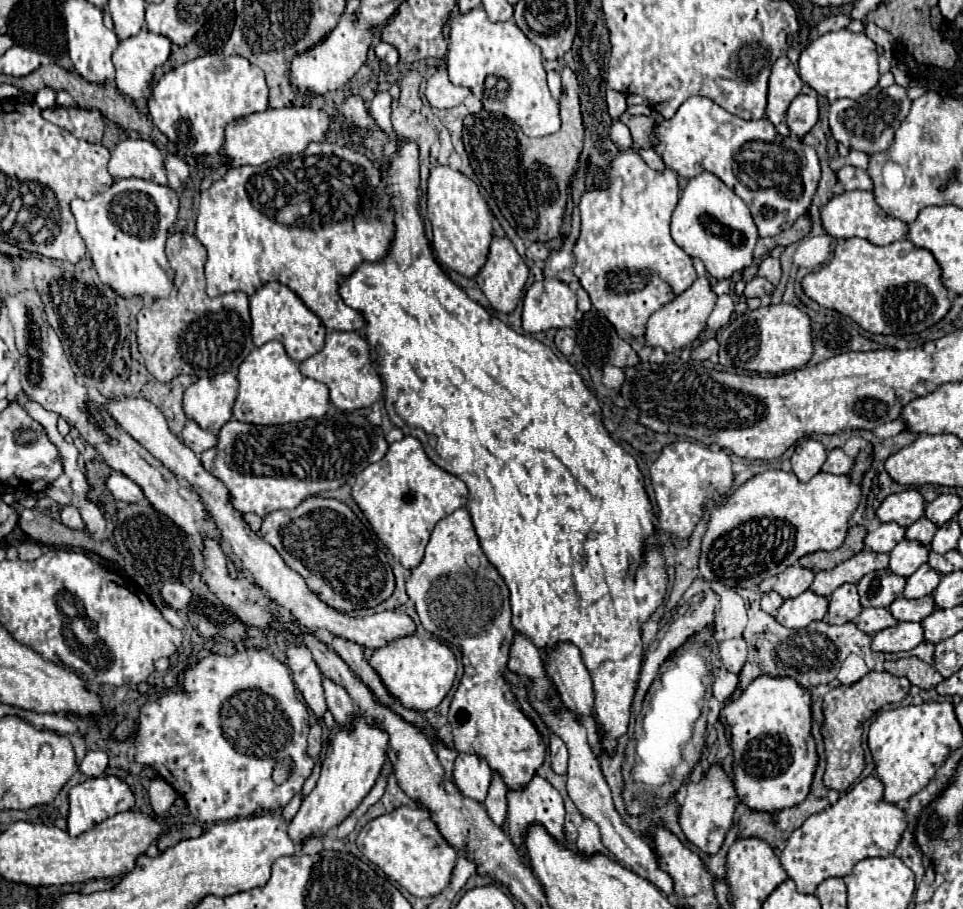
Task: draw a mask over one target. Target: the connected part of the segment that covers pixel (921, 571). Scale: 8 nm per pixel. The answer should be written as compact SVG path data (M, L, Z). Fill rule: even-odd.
M923 563L911 577L907 577L907 585L903 589L905 599L921 599L933 593L933 589L939 585L941 575L933 571L927 563Z

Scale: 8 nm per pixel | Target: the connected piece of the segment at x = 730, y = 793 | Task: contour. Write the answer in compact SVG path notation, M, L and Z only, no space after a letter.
M711 767L709 773L699 783L689 783L687 797L679 815L679 825L687 841L691 841L703 853L715 855L721 849L727 831L731 829L731 819L733 819L737 803L739 799L733 789L733 783L725 777L725 773L719 767Z

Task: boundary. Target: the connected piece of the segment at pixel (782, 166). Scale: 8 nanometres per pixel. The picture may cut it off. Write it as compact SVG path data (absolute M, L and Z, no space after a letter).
M689 97L679 107L679 111L675 113L673 119L663 121L655 129L655 137L657 137L655 153L659 157L663 157L663 163L669 169L673 169L677 175L691 179L703 171L709 171L709 173L717 175L729 189L733 189L749 207L753 221L757 225L759 237L777 235L785 223L789 227L801 215L805 215L811 205L811 199L817 191L817 183L821 179L821 167L819 167L819 159L817 159L817 153L813 147L805 145L795 135L793 135L793 143L789 141L791 137L781 137L777 133L777 129L771 125L771 121L767 121L767 119L745 121L737 115L731 115L729 111L725 111L723 107L719 107L717 103L713 103L707 97Z

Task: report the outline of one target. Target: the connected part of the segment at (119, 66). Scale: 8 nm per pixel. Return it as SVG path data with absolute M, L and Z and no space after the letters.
M143 27L137 35L133 37L127 37L127 39L121 39L115 53L113 53L113 65L117 69L117 89L131 97L131 99L149 99L151 95L151 89L149 89L149 81L153 77L153 71L155 67L163 65L171 53L171 41L163 35L157 35L157 33L151 33L147 27Z

